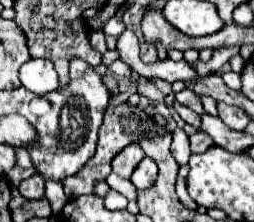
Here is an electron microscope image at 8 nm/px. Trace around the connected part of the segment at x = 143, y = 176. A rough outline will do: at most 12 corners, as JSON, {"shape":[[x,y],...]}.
{"shape":[[143,157],[131,175],[137,189],[147,189],[157,179],[157,165]]}

